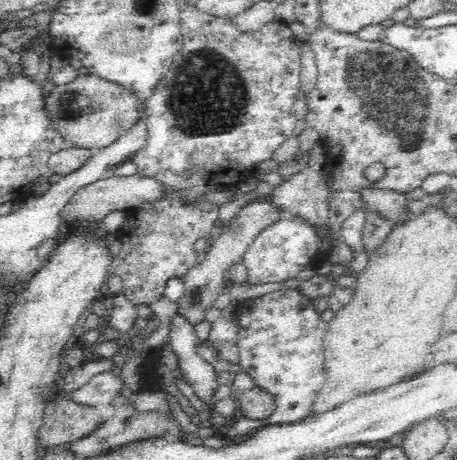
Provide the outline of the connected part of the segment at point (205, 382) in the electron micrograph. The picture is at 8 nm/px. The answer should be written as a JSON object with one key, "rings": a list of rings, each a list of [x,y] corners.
{"rings":[[[182,313],[172,314],[168,345],[179,360],[179,370],[187,383],[192,386],[194,396],[204,404],[216,398],[218,392],[218,372],[214,365],[208,363],[198,353],[199,341],[196,338],[194,325],[182,316]]]}

